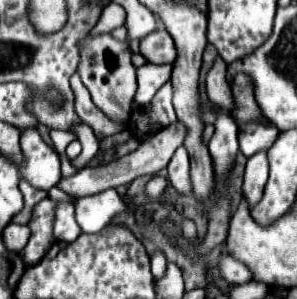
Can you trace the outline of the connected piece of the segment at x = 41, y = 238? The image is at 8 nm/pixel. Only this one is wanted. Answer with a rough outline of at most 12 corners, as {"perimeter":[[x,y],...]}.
{"perimeter":[[45,197],[27,223],[29,243],[19,253],[37,265],[53,241],[57,201]]}

